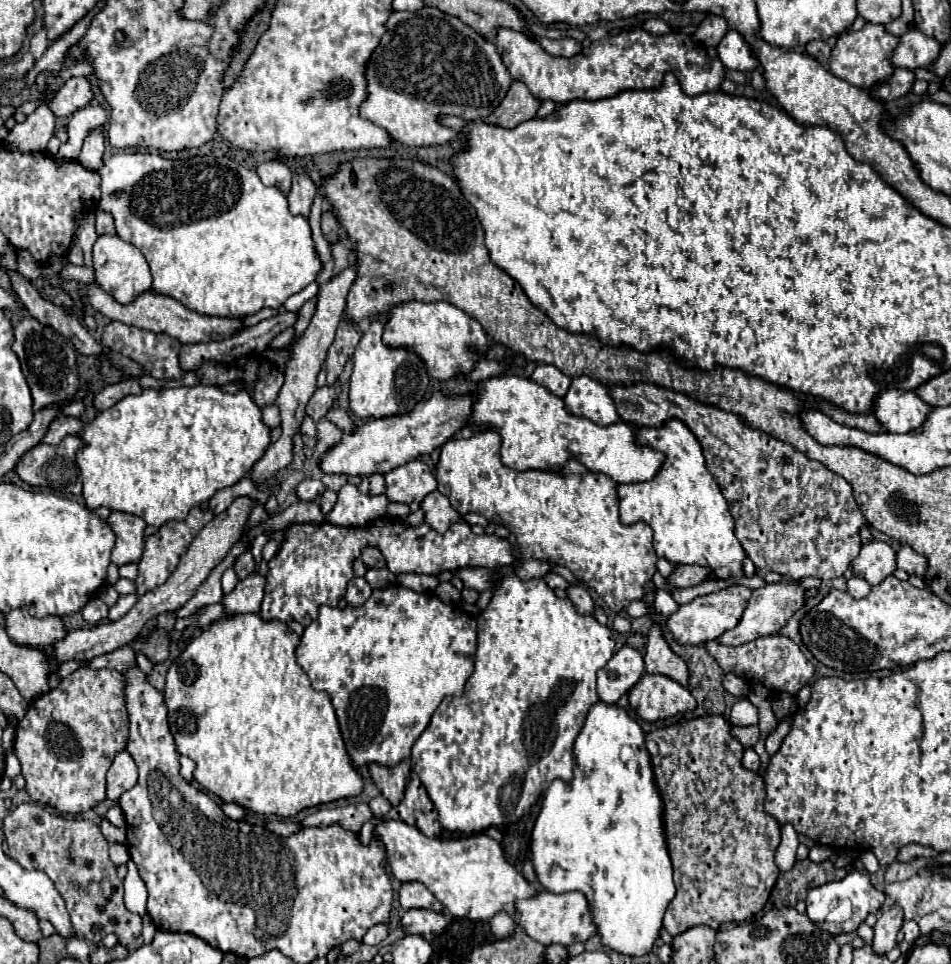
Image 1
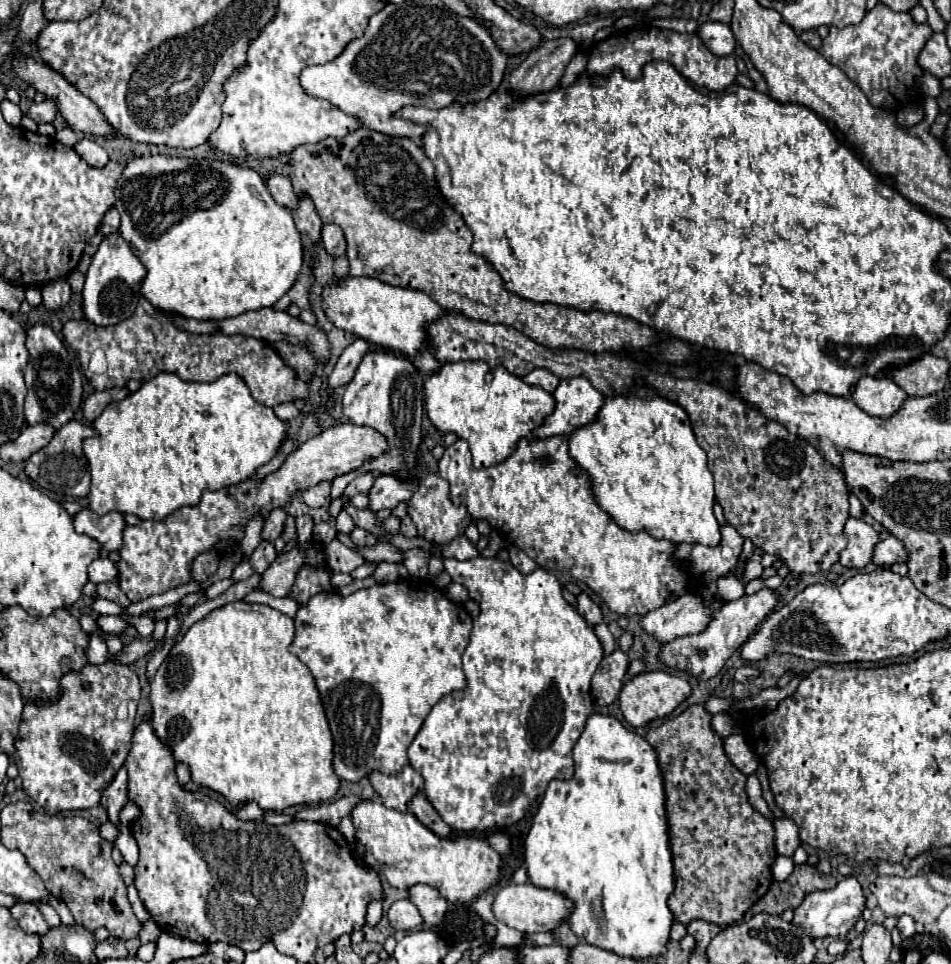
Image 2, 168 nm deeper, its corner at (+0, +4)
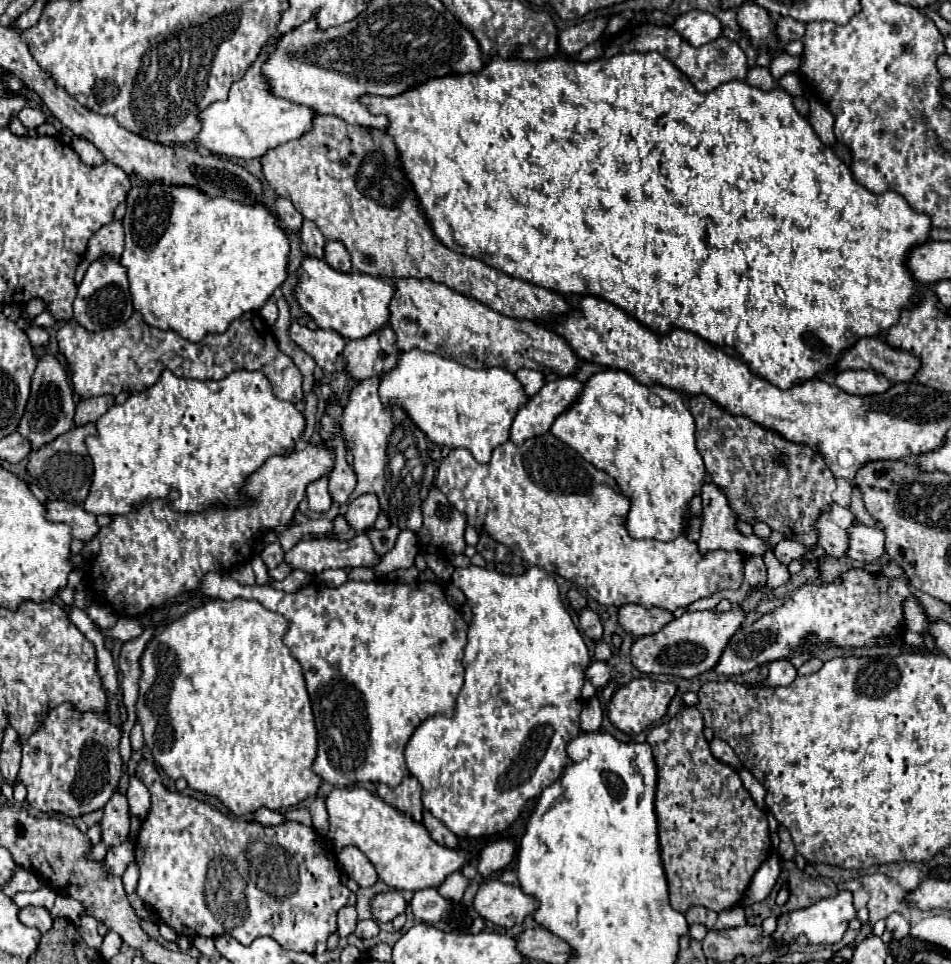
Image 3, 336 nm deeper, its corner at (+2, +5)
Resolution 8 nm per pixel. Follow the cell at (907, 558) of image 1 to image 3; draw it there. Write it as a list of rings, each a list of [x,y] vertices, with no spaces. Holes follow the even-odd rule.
[[[853,523],[849,527],[849,545],[847,557],[859,563],[873,563],[883,555],[885,549],[885,533],[875,527],[867,527],[861,523]]]

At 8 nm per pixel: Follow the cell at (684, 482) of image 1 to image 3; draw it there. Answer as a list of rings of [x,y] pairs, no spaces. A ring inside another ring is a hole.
[[[621,369],[599,371],[583,383],[577,401],[553,421],[549,431],[597,469],[607,471],[631,499],[627,515],[631,537],[673,541],[683,531],[689,501],[701,493],[705,465],[695,445],[693,415],[677,391],[639,385]],[[651,393],[661,397],[661,407],[649,405]]]

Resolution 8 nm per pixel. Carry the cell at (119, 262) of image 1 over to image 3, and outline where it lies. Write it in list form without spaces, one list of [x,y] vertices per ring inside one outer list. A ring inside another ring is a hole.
[[[103,257],[103,259],[93,261],[73,301],[75,321],[89,331],[101,331],[101,329],[113,329],[117,325],[123,325],[131,317],[131,313],[133,313],[133,305],[131,305],[131,295],[129,295],[127,269],[113,257]]]

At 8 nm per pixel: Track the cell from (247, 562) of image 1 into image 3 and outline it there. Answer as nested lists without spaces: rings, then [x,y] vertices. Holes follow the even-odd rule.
[[[275,541],[275,543],[271,543],[271,545],[267,545],[267,547],[263,549],[261,559],[263,559],[263,563],[267,565],[267,569],[275,569],[275,567],[283,561],[283,555],[285,555],[285,553],[283,553],[279,541]]]

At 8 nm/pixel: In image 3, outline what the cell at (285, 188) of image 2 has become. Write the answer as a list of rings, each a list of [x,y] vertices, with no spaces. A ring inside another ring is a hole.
[[[279,197],[277,199],[277,213],[279,213],[279,219],[285,223],[287,229],[291,229],[293,233],[299,233],[301,225],[303,225],[303,215],[293,207],[293,203],[285,197]]]

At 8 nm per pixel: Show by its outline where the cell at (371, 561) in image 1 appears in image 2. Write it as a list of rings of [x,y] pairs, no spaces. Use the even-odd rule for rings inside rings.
[[[355,528],[351,532],[351,540],[355,542],[355,546],[375,546],[377,544],[377,538],[363,528]]]

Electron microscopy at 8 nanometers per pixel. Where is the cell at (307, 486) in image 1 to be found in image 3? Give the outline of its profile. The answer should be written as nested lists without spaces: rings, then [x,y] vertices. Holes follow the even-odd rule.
[[[321,477],[307,485],[307,501],[309,501],[309,509],[317,511],[317,513],[325,513],[331,507],[333,501],[329,497],[327,477]]]

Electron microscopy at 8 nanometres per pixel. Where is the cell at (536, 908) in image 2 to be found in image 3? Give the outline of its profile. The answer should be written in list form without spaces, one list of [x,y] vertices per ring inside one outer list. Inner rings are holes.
[[[497,879],[483,881],[473,899],[473,909],[487,921],[501,927],[523,923],[523,919],[529,917],[537,905],[539,903],[533,897],[521,893],[517,885],[505,885]]]

